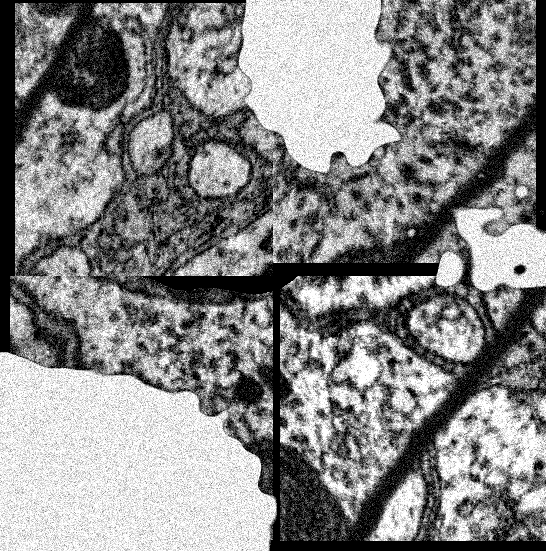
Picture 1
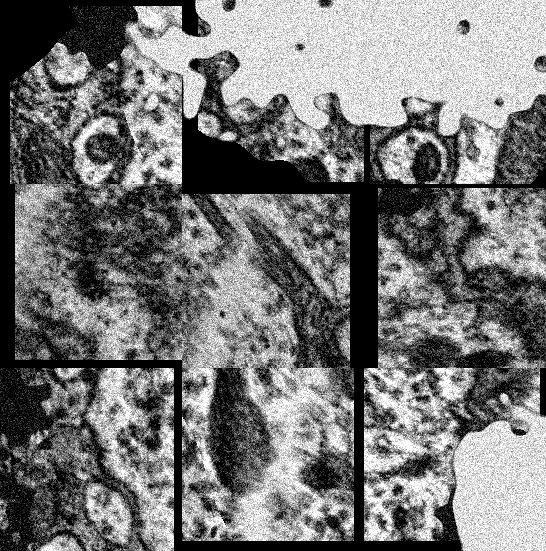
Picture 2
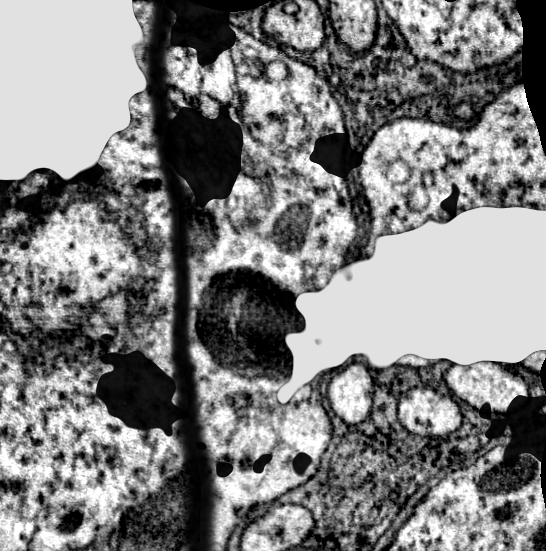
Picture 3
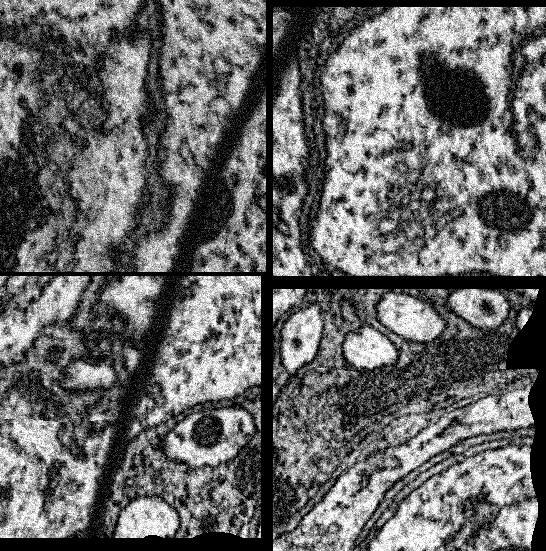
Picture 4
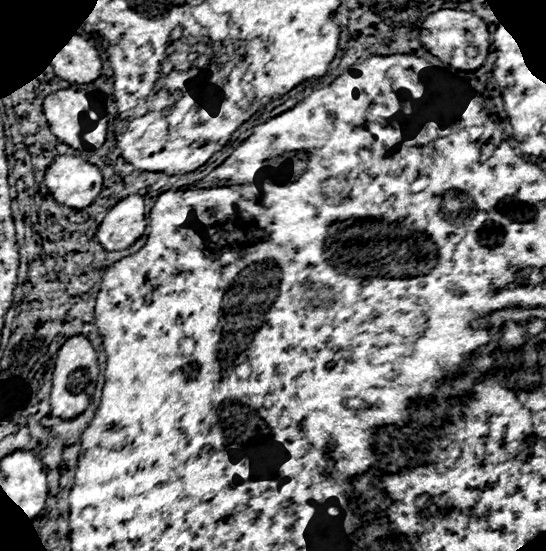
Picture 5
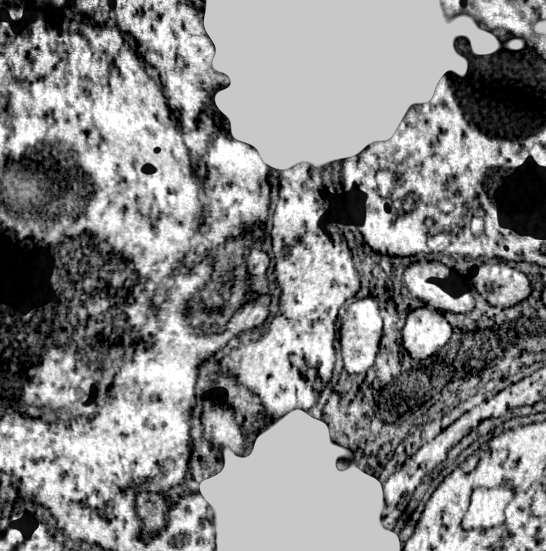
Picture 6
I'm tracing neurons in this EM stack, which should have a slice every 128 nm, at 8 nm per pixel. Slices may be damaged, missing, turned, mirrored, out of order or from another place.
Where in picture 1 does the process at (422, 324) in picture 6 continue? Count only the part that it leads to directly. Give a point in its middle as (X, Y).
(215, 170)

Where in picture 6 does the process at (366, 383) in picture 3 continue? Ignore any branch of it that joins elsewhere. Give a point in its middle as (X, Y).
(362, 325)

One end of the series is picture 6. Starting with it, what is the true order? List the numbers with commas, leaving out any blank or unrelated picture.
6, 4, 2, 5, 1, 3

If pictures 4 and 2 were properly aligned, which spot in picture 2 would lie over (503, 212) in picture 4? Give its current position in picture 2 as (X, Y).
(311, 173)

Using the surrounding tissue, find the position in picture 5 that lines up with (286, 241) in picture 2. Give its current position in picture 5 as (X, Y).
(333, 104)

